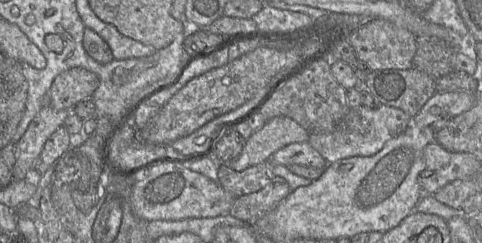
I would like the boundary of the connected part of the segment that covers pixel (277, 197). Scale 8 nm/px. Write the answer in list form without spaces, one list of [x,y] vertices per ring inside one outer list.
[[[274,176],[261,190],[236,198],[229,213],[248,225],[255,224],[282,202],[291,191],[284,178]]]

